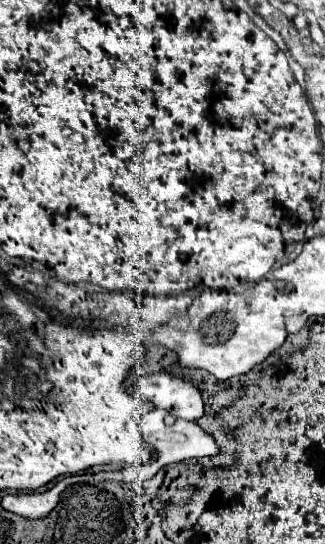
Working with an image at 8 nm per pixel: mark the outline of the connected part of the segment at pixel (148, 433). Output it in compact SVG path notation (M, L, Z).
M151 410L141 418L141 430L145 434L145 442L149 446L153 446L157 458L153 464L145 466L145 480L151 478L159 468L171 464L171 462L181 462L185 458L201 458L201 456L213 456L219 452L219 446L213 442L213 438L203 432L195 422L187 422L187 420L177 420L173 426L165 426L163 424L163 416L167 412L165 410Z

